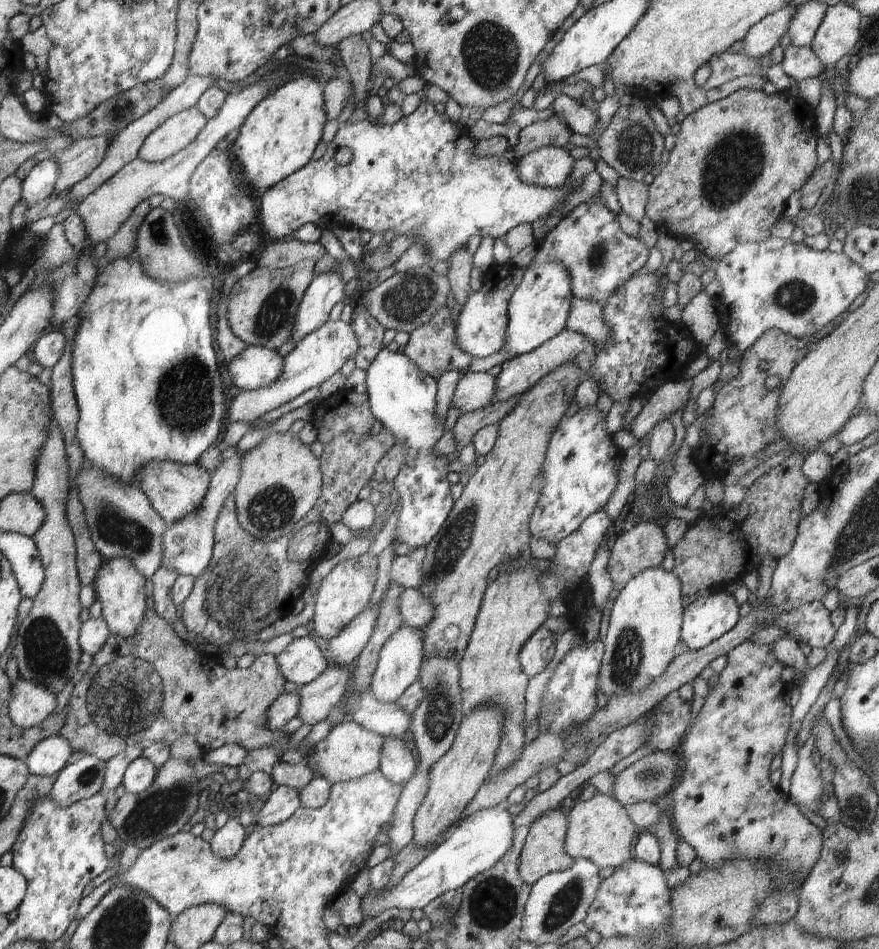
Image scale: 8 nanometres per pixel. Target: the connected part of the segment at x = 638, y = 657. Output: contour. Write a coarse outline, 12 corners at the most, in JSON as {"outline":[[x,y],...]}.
{"outline":[[642,570],[610,612],[598,677],[638,694],[676,656],[676,574]]}

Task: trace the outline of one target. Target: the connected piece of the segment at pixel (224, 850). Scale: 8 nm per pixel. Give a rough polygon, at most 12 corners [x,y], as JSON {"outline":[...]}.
{"outline":[[237,813],[209,844],[218,858],[234,858],[246,835]]}

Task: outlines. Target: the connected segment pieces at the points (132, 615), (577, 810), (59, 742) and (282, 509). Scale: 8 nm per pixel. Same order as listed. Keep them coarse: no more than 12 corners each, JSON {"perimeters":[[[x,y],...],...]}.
{"perimeters":[[[128,558],[101,563],[94,589],[112,634],[130,638],[147,610]],[[599,792],[567,818],[565,850],[600,869],[632,859],[636,826]],[[58,734],[38,742],[25,763],[32,774],[52,777],[73,751]],[[292,432],[242,456],[238,522],[288,537],[316,507],[320,462]]]}

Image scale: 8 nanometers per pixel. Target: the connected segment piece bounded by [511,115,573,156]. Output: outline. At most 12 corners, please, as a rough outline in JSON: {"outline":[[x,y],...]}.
{"outline":[[552,115],[520,130],[518,156],[566,146],[572,133]]}

